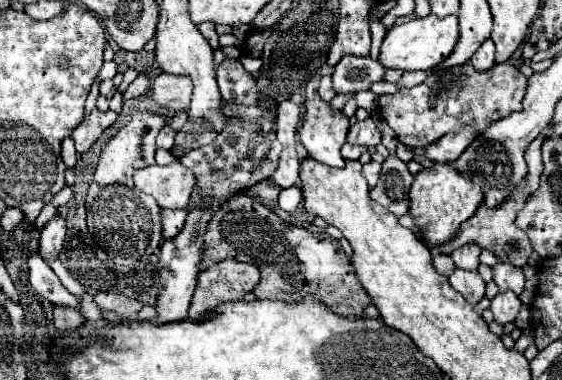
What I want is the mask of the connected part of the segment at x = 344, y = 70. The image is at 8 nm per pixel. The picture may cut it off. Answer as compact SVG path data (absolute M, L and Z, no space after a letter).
M346 55L334 67L334 73L332 73L334 91L342 95L368 91L374 81L384 79L384 73L386 69L380 61L374 61L370 57Z

